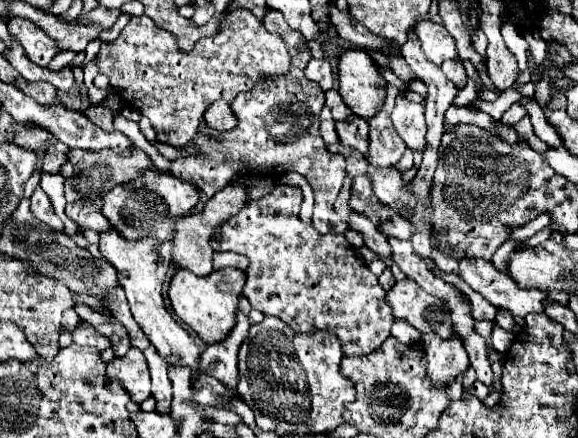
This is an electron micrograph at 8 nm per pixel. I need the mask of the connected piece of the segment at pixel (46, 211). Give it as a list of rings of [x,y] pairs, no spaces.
[[[36,187],[30,197],[30,211],[34,217],[38,217],[46,225],[50,225],[52,229],[62,233],[62,221],[52,213],[52,205],[48,205],[48,197],[40,187]]]

